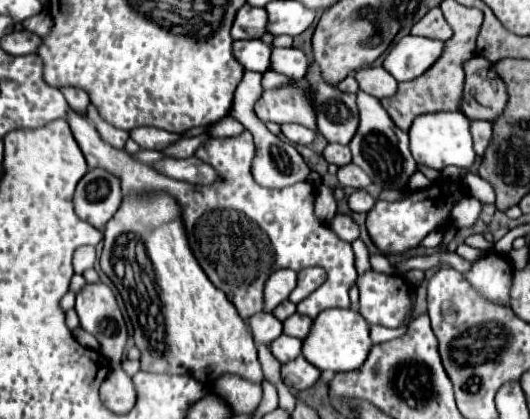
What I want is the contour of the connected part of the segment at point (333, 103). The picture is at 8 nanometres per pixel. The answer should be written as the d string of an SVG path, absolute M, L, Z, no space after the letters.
M325 82L317 84L315 110L319 132L337 144L349 144L359 126L357 96L345 94Z

